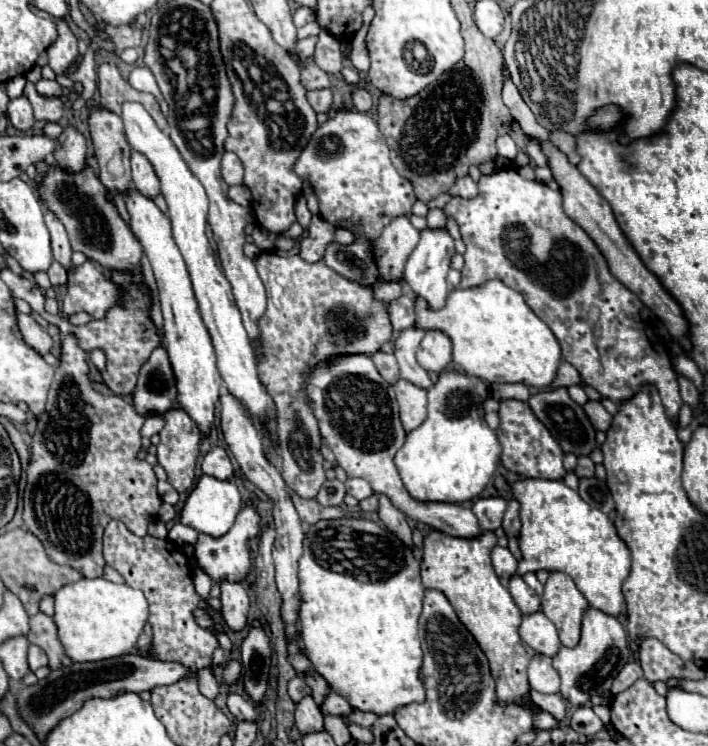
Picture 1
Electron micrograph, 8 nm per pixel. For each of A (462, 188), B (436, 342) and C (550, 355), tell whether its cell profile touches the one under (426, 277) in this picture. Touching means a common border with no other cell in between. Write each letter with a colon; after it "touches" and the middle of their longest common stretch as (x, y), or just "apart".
A: apart
B: apart
C: touches (429, 304)

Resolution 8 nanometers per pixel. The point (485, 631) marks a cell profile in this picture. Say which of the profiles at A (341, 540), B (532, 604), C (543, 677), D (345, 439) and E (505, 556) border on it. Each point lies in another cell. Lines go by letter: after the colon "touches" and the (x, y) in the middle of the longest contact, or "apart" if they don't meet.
A: touches (420, 573)
B: touches (514, 601)
C: touches (526, 672)
D: touches (455, 536)
E: touches (491, 562)

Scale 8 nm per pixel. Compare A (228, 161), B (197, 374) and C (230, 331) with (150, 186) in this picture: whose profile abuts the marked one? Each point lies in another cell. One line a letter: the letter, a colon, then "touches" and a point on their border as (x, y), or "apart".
A: apart
B: touches (143, 195)
C: touches (153, 168)

